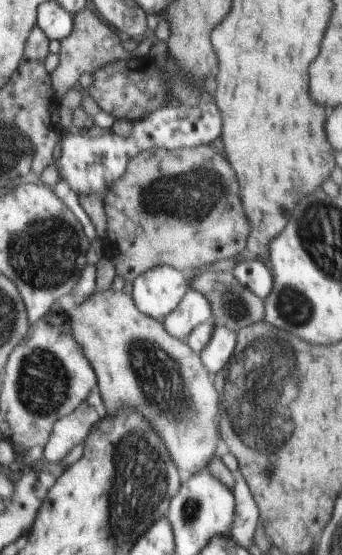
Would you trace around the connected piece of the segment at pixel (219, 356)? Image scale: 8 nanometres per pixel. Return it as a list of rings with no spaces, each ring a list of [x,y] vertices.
[[[214,325],[209,343],[200,353],[205,367],[213,376],[221,376],[233,357],[238,342],[238,333],[229,326]]]

